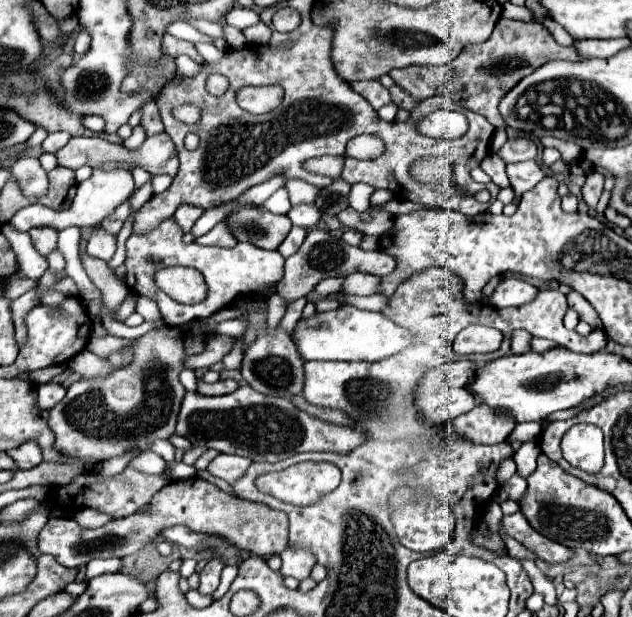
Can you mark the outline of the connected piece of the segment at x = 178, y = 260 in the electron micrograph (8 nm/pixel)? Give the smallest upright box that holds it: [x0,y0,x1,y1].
[126,218,285,326]

